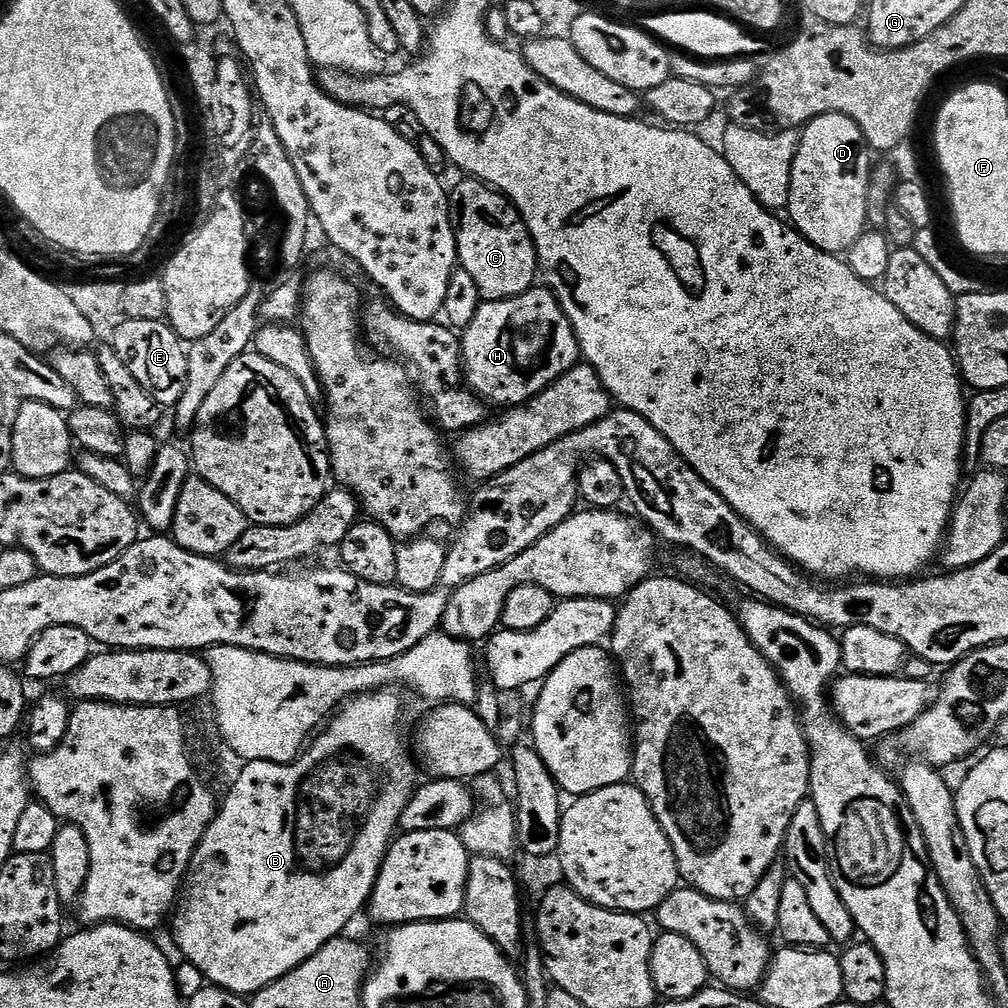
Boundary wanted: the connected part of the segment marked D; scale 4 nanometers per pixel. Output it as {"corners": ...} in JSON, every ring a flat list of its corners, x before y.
{"corners":[[827,112,804,125,799,136,800,145,796,148,796,157,790,160,792,173,788,187,787,219,791,227,809,240,819,252,847,253,848,248,854,246,854,242,858,242,858,238,869,227,868,183,872,177,874,156,868,147,864,131,850,118,846,118,846,114]]}

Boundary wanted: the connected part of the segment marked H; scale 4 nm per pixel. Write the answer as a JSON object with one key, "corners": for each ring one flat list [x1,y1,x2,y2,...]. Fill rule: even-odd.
{"corners":[[533,286,529,292,509,300,490,300,481,303,474,322,462,332,462,351,464,354,464,375,469,388,485,402,493,405,522,406,533,400,539,392,555,382,559,376,581,363,580,343,574,334,568,315,556,300,556,295,544,286]]}

